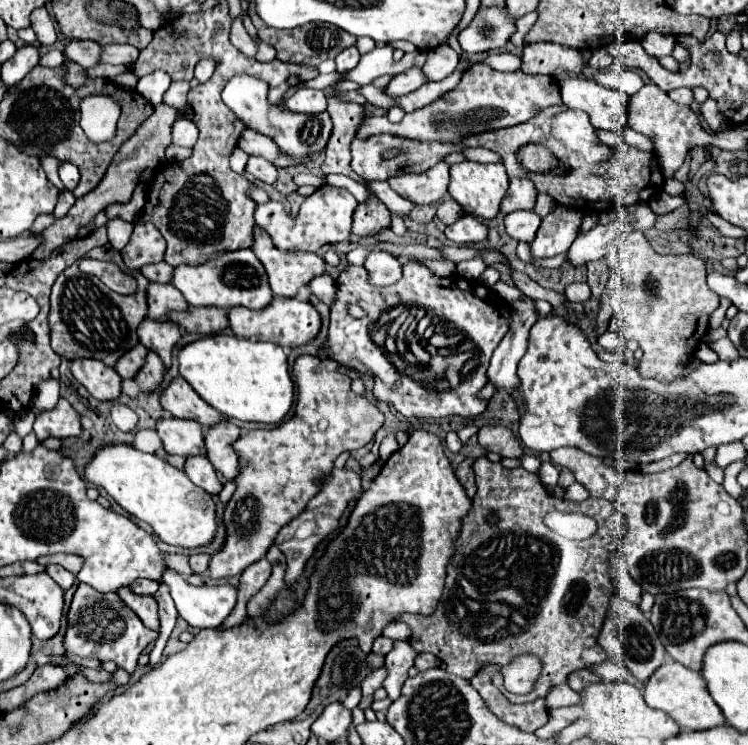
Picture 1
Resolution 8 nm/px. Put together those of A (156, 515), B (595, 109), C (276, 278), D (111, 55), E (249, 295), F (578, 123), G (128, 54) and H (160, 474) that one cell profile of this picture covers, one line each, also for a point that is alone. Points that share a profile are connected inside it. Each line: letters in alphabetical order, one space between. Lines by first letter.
A H
B
C
D G
E
F

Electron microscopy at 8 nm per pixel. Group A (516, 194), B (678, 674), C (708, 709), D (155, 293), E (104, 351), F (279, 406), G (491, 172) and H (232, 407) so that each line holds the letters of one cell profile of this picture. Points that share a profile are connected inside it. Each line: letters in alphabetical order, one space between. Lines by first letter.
A
B C
D
E
F H
G

